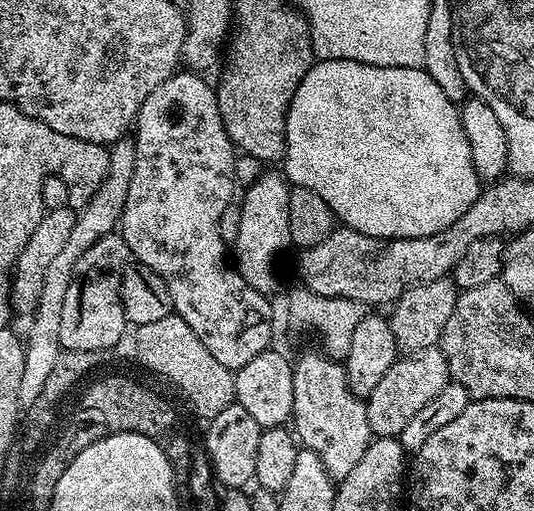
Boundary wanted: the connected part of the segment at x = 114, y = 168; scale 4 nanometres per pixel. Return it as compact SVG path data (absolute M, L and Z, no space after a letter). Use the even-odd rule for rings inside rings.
M124 137L118 143L110 144L109 169L101 189L93 193L91 199L86 200L87 207L75 216L73 230L69 233L69 241L65 241L65 249L49 264L45 272L45 286L41 289L41 301L37 301L37 309L30 316L31 328L25 331L25 370L21 376L20 404L24 408L33 405L33 401L41 394L41 389L48 380L49 373L56 366L57 357L62 353L61 341L61 308L65 305L65 292L69 290L69 281L77 261L87 249L92 248L101 237L112 234L120 226L125 209L125 197L129 197L129 181L133 181L133 165L135 164L135 144L130 138Z

